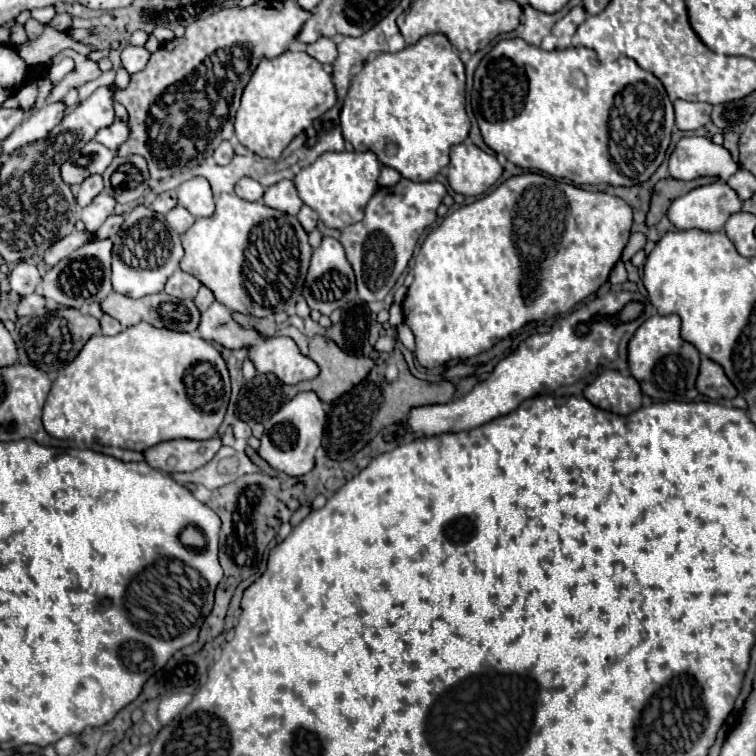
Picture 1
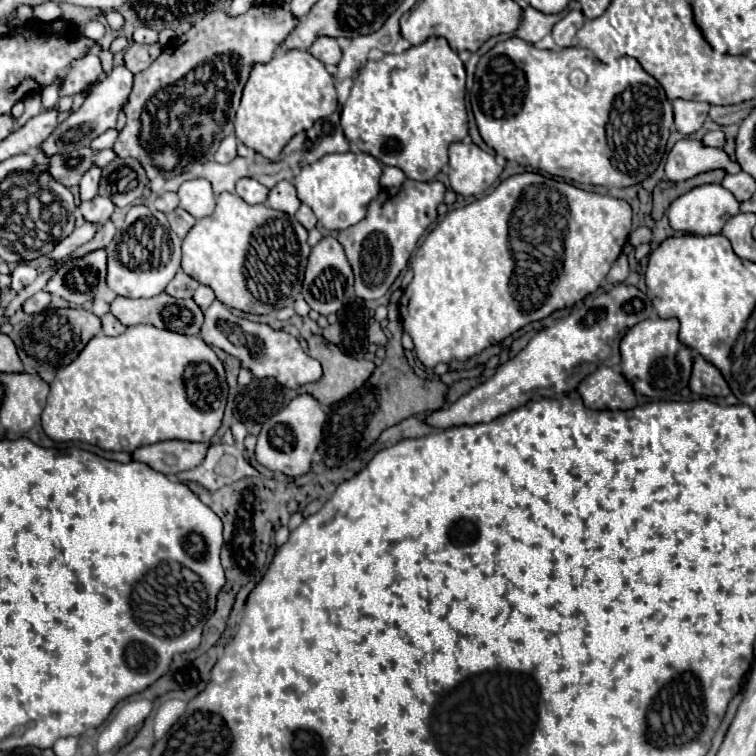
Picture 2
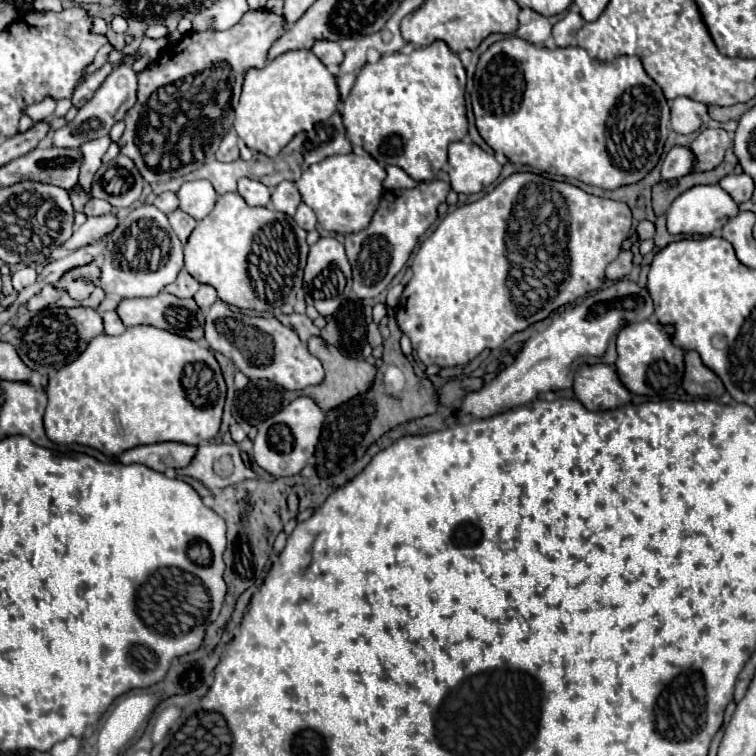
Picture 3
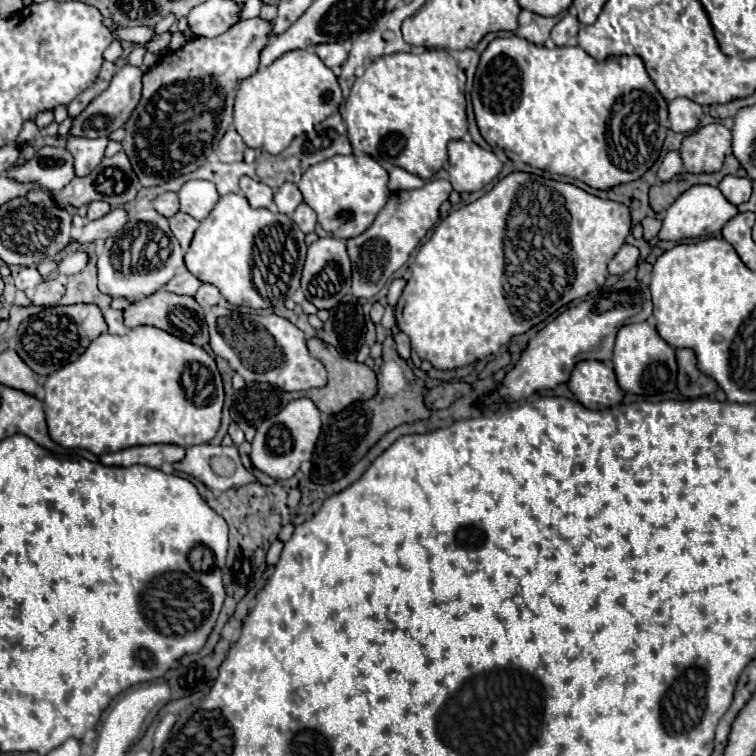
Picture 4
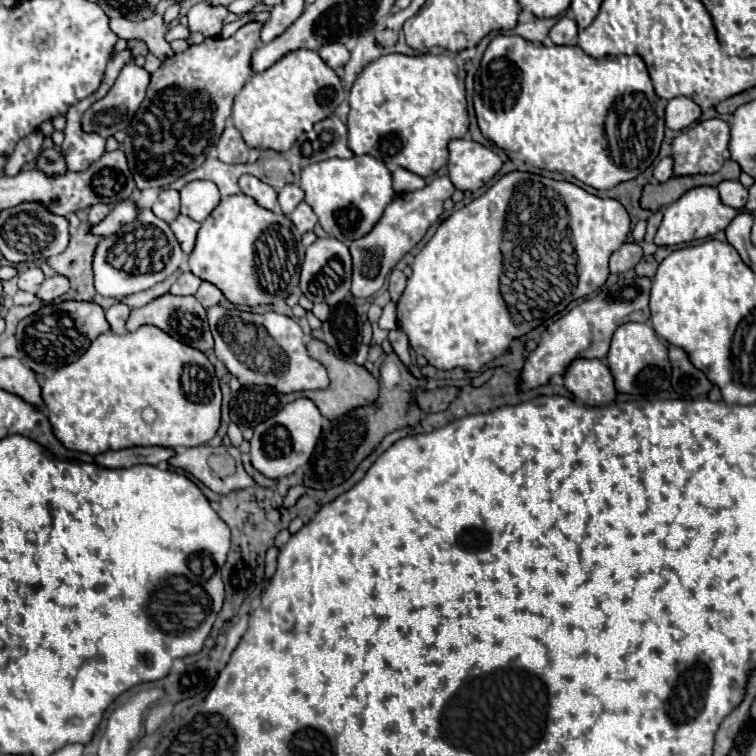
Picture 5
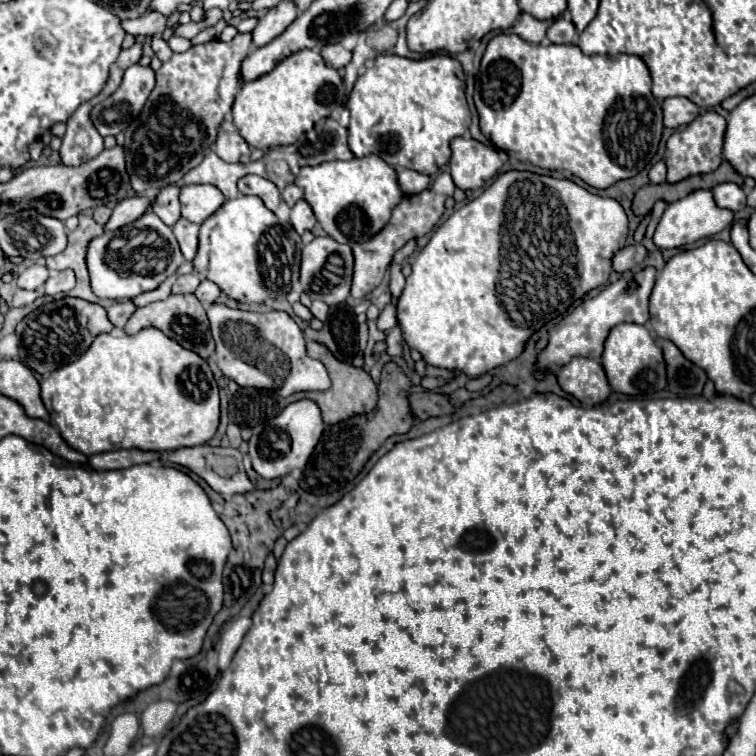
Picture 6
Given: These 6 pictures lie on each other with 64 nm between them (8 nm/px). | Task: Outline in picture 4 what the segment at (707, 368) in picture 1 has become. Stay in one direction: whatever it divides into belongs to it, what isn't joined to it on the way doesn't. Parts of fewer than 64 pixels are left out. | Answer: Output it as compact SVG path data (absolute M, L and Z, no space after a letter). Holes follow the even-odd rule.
M676 350L678 358L678 390L686 398L702 398L702 396L712 396L718 392L718 384L714 378L706 376L696 362L694 350Z

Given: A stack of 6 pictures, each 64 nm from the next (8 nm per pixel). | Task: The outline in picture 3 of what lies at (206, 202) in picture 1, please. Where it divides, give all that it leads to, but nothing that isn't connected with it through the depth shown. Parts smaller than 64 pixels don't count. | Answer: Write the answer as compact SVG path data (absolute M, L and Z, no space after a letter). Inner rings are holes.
M208 180L184 182L182 188L178 190L178 198L180 198L180 210L184 210L196 220L206 218L216 204L216 192Z

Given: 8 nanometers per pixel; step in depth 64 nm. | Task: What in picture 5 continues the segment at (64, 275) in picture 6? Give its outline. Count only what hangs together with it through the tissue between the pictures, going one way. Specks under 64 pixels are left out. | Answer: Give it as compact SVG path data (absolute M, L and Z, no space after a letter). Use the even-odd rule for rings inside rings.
M54 276L54 278L46 278L42 282L42 286L38 288L36 296L44 302L52 302L54 298L62 296L68 290L68 280L64 276Z

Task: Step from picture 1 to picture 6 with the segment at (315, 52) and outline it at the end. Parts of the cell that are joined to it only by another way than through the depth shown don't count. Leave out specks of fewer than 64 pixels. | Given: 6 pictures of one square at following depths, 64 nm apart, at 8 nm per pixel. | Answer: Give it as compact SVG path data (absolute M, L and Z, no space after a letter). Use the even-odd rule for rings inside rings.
M328 44L328 46L324 46L322 48L322 58L324 58L324 62L328 64L328 66L332 66L332 68L342 68L342 66L346 66L348 62L350 62L350 52L346 50L346 48L342 48L340 44Z

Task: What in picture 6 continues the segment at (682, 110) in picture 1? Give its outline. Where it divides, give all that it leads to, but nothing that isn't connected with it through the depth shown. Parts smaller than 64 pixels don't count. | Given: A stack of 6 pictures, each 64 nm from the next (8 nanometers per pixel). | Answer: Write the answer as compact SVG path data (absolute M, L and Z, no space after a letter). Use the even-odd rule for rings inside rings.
M666 98L664 100L664 126L666 128L680 128L688 126L700 116L700 108L690 102L688 98Z

